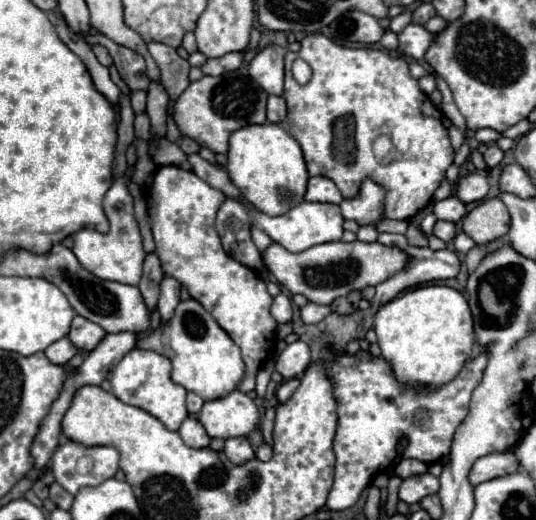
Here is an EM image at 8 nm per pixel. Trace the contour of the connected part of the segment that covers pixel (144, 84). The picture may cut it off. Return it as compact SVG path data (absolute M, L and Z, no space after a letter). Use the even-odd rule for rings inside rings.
M102 33L96 35L84 35L84 39L88 41L88 45L104 45L108 49L108 53L114 59L114 65L120 73L120 77L126 81L126 85L134 91L134 89L148 89L150 79L146 75L146 63L142 59L142 55L130 51L128 47L122 47L118 43L114 43L112 39L104 37Z

